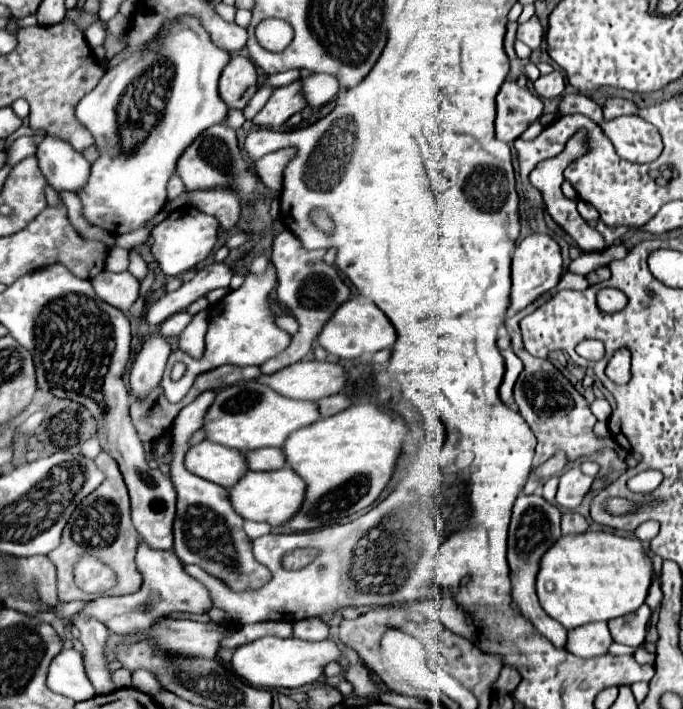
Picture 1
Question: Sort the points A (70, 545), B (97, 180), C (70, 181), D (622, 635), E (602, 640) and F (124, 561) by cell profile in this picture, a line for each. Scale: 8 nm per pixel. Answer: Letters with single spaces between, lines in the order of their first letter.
A F
B
C
D
E

